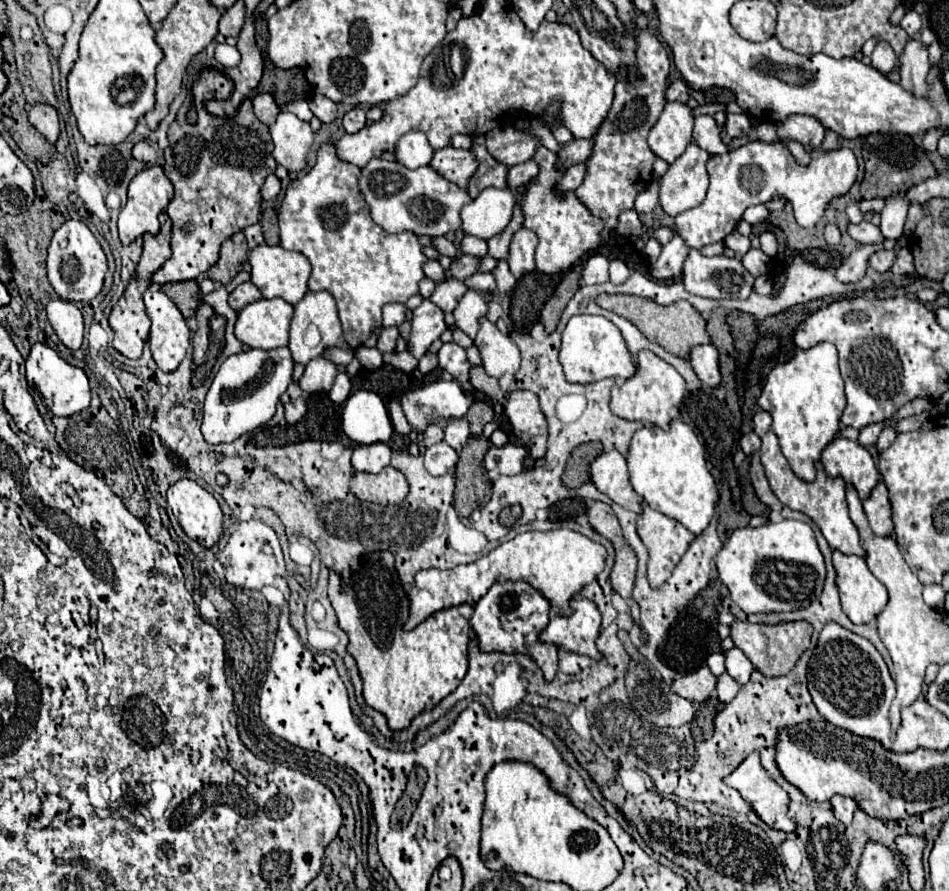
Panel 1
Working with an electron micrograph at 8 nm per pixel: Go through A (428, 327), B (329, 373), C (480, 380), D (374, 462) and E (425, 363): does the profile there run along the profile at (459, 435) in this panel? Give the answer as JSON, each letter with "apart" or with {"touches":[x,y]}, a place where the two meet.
{"A":"apart","B":"apart","C":"apart","D":"apart","E":"apart"}

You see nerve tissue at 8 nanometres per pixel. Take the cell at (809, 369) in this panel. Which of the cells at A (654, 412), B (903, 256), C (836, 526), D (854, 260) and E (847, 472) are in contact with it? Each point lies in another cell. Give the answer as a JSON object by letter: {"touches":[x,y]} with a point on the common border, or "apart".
{"A":"apart","B":"apart","C":{"touches":[784,455]},"D":"apart","E":{"touches":[826,446]}}

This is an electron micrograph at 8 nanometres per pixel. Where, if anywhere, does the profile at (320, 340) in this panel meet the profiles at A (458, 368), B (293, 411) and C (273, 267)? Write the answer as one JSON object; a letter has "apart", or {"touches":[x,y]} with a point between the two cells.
{"A":"apart","B":"apart","C":{"touches":[301,298]}}

